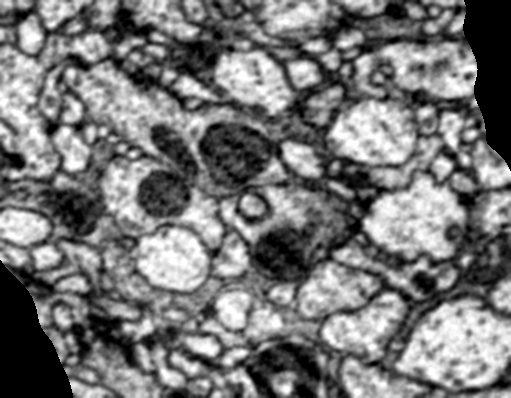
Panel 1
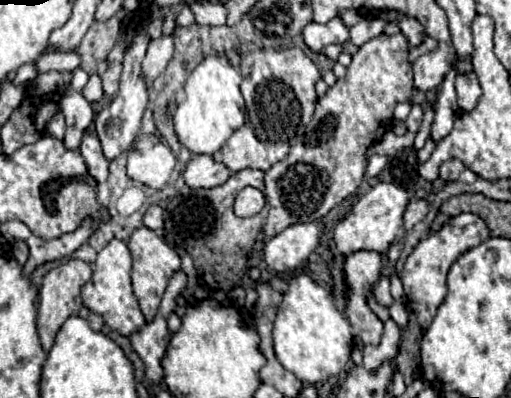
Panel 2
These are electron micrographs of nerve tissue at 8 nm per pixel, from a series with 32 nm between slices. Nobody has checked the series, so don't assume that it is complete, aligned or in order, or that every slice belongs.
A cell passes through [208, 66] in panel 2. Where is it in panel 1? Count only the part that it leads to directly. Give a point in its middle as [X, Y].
[174, 258]

